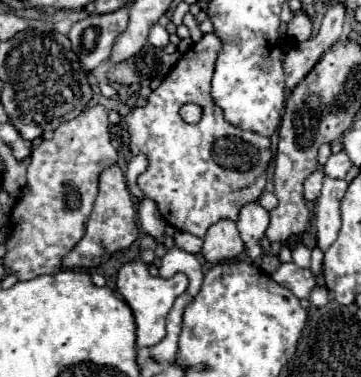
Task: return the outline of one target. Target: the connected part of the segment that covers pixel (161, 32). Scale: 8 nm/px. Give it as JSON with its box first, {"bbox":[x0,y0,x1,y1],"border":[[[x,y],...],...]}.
{"bbox":[149,23,169,47],"border":[[[155,23],[149,31],[149,43],[155,45],[155,47],[165,47],[169,43],[169,33],[165,31],[165,27]]]}

